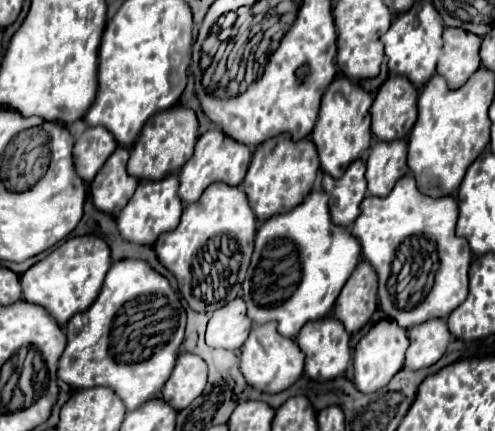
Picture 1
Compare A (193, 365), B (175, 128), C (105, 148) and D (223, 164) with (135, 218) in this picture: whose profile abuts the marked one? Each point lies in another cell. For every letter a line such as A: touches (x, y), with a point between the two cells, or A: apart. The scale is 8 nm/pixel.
A: apart
B: touches (158, 179)
C: apart
D: touches (177, 190)

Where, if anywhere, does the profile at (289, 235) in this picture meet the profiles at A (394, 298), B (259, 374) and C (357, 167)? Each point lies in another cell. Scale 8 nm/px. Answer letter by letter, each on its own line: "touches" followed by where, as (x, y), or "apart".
A: touches (357, 241)
B: touches (276, 328)
C: touches (329, 210)

